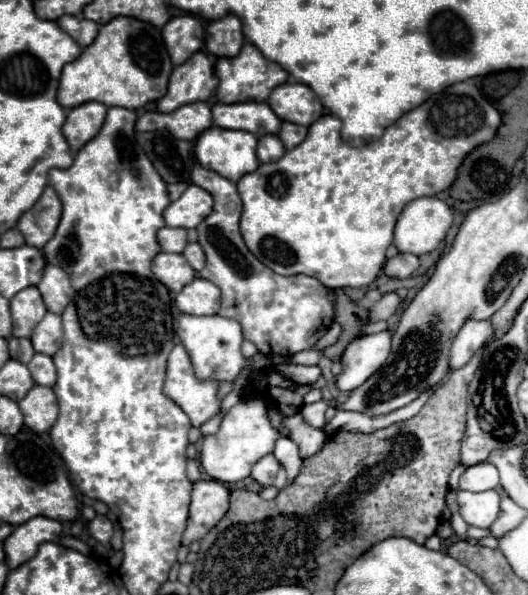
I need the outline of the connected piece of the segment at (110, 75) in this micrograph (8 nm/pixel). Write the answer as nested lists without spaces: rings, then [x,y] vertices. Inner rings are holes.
[[[115,17],[101,27],[97,39],[83,49],[79,59],[63,67],[57,101],[65,109],[73,109],[85,101],[101,101],[107,107],[117,105],[137,111],[167,93],[171,71],[173,63],[157,27],[131,17]]]

